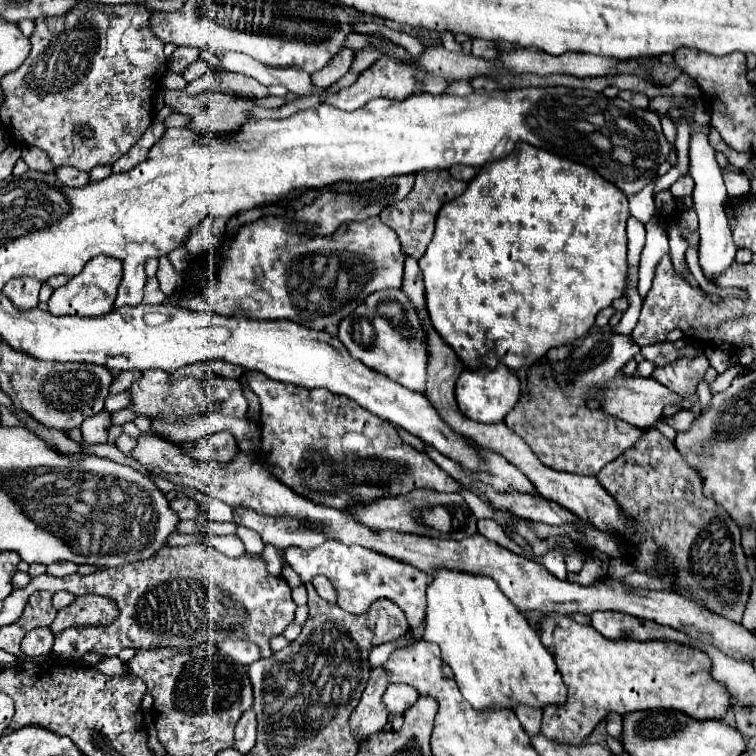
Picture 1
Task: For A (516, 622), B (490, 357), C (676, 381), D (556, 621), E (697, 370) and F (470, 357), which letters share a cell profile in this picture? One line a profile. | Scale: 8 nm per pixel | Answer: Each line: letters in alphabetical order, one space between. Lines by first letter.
A
B F
C E
D

